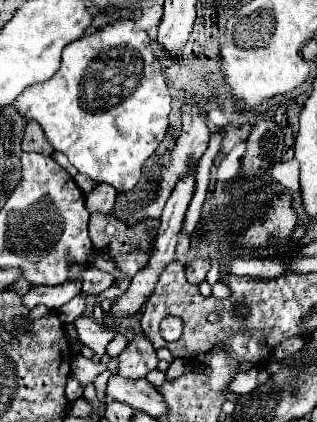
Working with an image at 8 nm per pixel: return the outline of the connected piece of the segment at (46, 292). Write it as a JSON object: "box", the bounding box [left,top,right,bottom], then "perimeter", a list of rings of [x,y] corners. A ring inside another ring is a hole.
{"box":[22,281,80,311],"perimeter":[[[66,281],[58,287],[30,287],[30,291],[22,297],[22,303],[28,309],[34,309],[36,305],[46,305],[50,311],[58,311],[64,303],[68,303],[72,297],[80,293],[78,281]]]}

